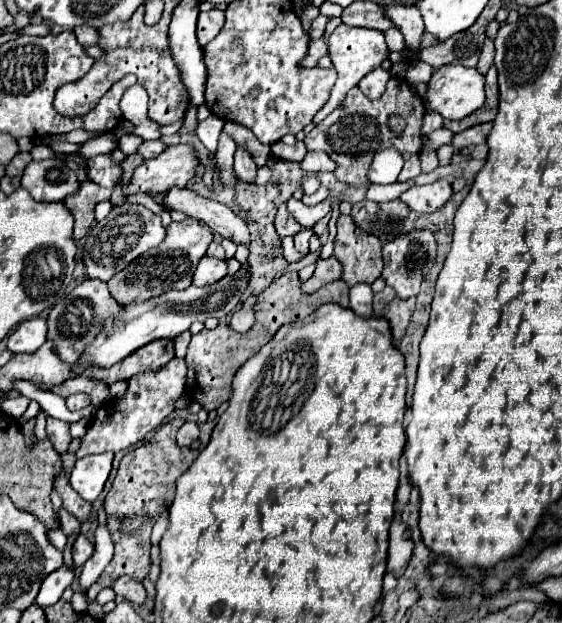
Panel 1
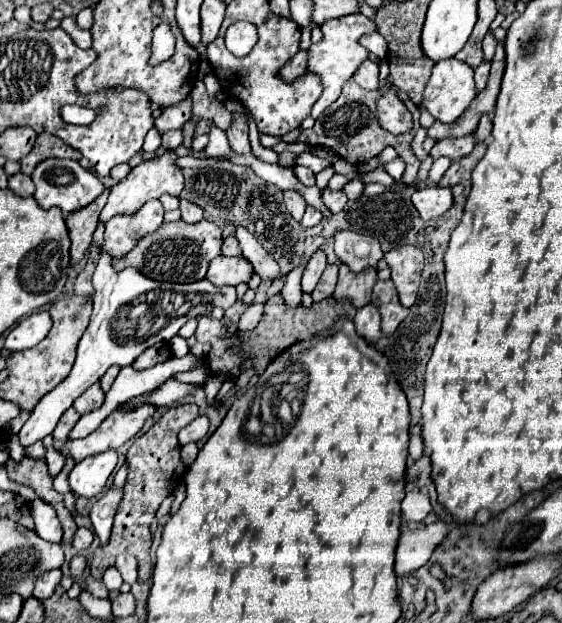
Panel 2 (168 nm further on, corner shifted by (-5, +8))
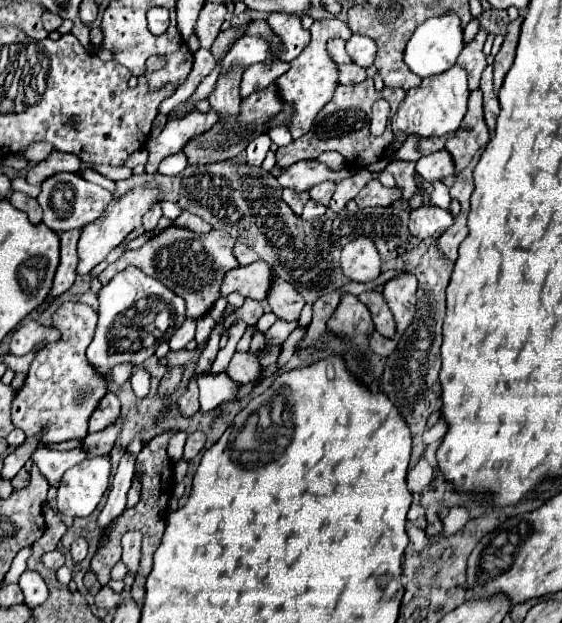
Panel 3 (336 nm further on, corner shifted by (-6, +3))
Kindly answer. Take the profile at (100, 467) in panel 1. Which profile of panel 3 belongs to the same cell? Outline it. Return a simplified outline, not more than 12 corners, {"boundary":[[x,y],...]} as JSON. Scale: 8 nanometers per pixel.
{"boundary":[[109,457],[71,467],[57,509],[91,515],[107,491]]}

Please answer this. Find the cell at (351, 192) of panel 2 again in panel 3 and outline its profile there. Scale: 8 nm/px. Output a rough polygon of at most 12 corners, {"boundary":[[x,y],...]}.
{"boundary":[[371,179],[355,197],[359,209],[391,205],[399,189]]}

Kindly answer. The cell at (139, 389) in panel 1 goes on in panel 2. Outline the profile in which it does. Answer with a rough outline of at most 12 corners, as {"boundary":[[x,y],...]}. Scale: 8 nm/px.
{"boundary":[[152,404],[116,410],[90,436],[60,448],[74,462],[116,450],[154,414]]}

